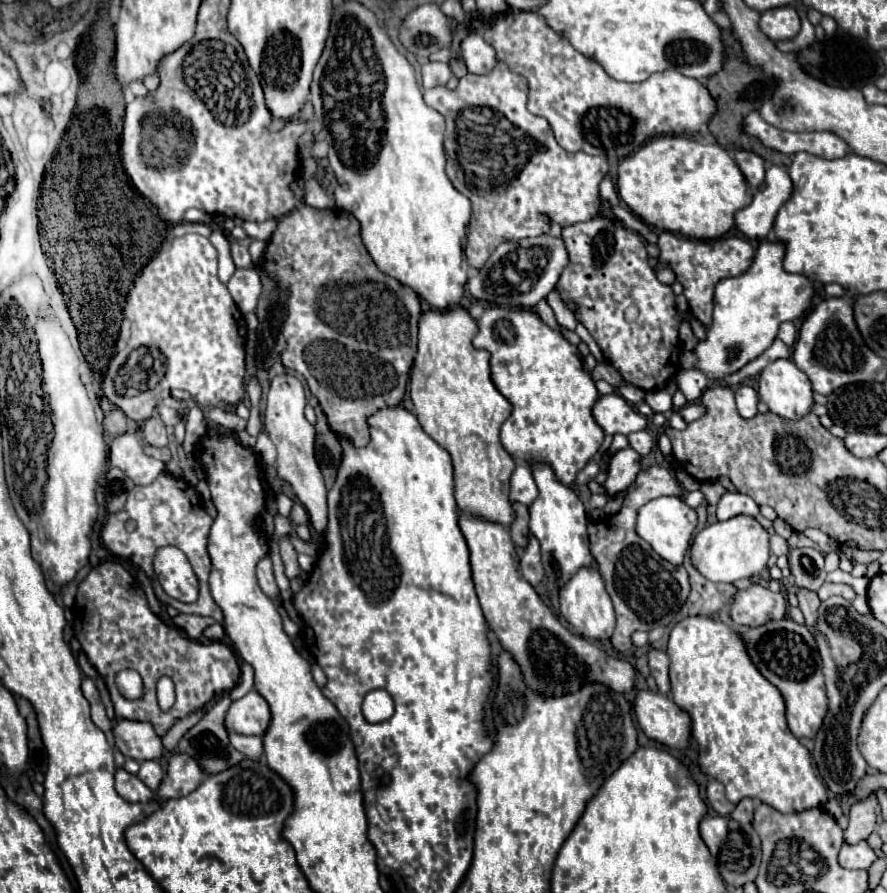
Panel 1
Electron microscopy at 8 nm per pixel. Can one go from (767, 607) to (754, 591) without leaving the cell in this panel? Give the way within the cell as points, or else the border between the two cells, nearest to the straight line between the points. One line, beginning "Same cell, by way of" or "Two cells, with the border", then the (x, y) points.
Same cell, by way of (764, 597)

